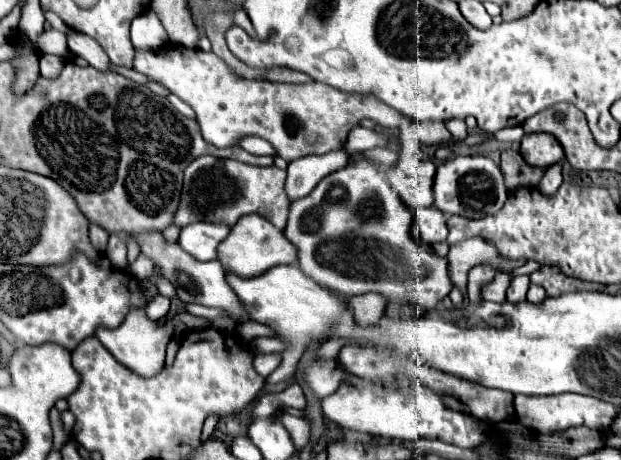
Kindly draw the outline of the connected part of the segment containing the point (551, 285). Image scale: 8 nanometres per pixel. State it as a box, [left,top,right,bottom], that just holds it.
[529,266,563,296]

